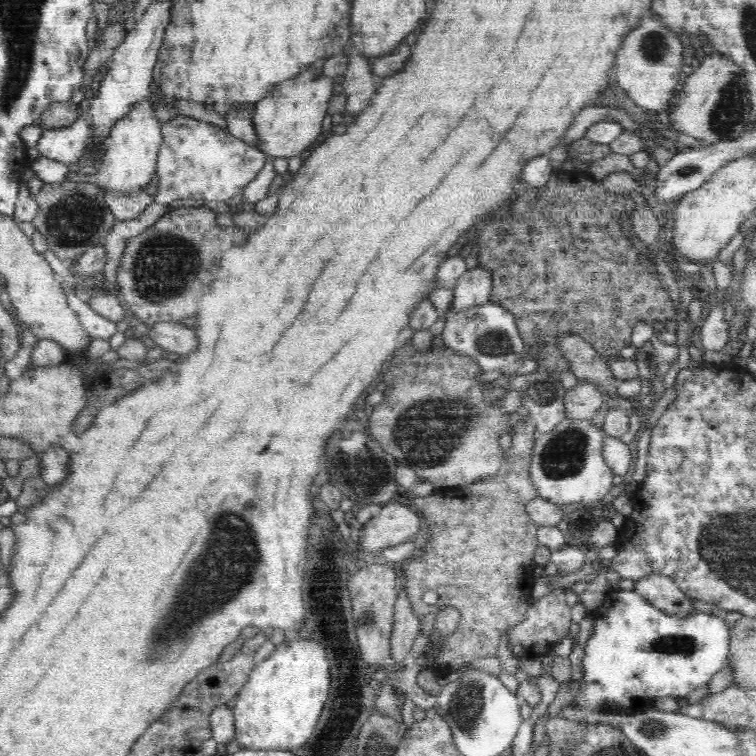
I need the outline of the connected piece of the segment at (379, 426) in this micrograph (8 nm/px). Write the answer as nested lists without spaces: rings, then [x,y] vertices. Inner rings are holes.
[[[408,344],[408,346],[403,346],[402,350],[398,350],[398,354],[393,354],[390,362],[392,366],[388,368],[388,372],[384,374],[382,382],[386,382],[388,388],[384,392],[384,400],[376,405],[372,416],[370,416],[370,434],[374,436],[374,439],[380,440],[380,444],[384,444],[384,452],[392,454],[396,458],[398,464],[402,466],[410,466],[410,468],[415,470],[417,477],[420,481],[431,483],[437,490],[442,490],[443,488],[456,488],[456,487],[466,487],[470,484],[479,483],[480,480],[486,480],[494,476],[498,470],[501,468],[503,463],[503,449],[500,447],[500,436],[502,436],[502,430],[506,430],[510,426],[510,414],[504,414],[500,412],[494,402],[506,394],[504,388],[496,388],[496,390],[490,390],[488,388],[488,383],[480,384],[476,380],[476,376],[480,376],[479,364],[469,356],[464,356],[459,352],[454,352],[451,348],[442,348],[442,350],[430,350],[428,354],[416,354],[416,350]]]

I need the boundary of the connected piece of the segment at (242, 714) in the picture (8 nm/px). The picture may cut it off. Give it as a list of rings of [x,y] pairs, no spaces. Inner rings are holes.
[[[294,638],[276,645],[274,652],[250,671],[233,708],[236,732],[233,739],[254,750],[300,748],[314,732],[329,698],[330,663],[322,645],[312,639]]]

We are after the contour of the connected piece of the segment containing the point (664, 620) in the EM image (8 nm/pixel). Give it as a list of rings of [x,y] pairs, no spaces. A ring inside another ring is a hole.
[[[611,589],[610,594],[607,596],[603,604],[592,612],[594,616],[594,630],[585,646],[585,652],[583,655],[583,670],[584,680],[590,684],[590,686],[584,686],[582,688],[582,694],[576,698],[576,706],[580,708],[590,708],[590,710],[598,710],[598,708],[620,708],[620,700],[624,704],[624,698],[633,702],[629,706],[637,706],[639,702],[651,701],[655,702],[657,699],[662,699],[664,697],[672,697],[674,699],[686,698],[687,695],[696,690],[698,686],[703,686],[708,684],[709,680],[724,668],[727,664],[727,659],[729,658],[729,644],[730,644],[730,631],[731,629],[726,625],[726,620],[724,619],[725,613],[721,611],[721,614],[709,614],[700,611],[691,612],[690,615],[686,616],[672,616],[668,613],[652,606],[647,600],[644,600],[637,592],[633,590],[619,590]]]

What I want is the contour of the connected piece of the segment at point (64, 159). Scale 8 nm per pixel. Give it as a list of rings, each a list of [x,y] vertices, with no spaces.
[[[88,111],[80,112],[70,126],[44,130],[36,147],[41,156],[65,165],[76,164],[91,140],[91,124]]]

